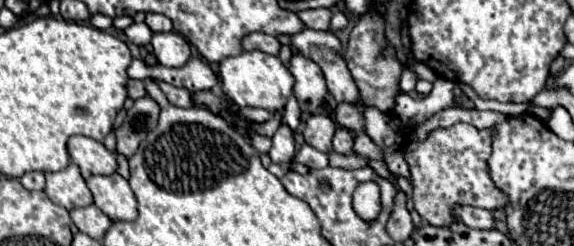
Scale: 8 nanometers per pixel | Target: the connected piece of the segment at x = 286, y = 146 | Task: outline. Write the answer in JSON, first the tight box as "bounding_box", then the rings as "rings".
{"bounding_box":[268,124,296,164],"rings":[[[282,124],[276,134],[272,136],[272,148],[268,152],[268,156],[272,158],[272,162],[282,164],[282,162],[290,162],[296,150],[296,140],[294,140],[294,132],[290,130],[290,126]]]}

